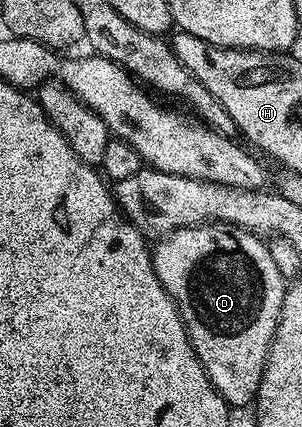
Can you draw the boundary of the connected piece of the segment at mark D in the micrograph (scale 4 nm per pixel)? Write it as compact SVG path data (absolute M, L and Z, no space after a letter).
M195 224L174 230L155 241L152 261L158 282L162 282L166 294L170 294L180 309L180 317L188 327L188 336L210 382L232 408L249 407L255 401L256 391L262 382L264 359L268 356L268 347L276 333L286 287L284 275L278 270L274 258L270 258L267 243L254 233L233 224Z

